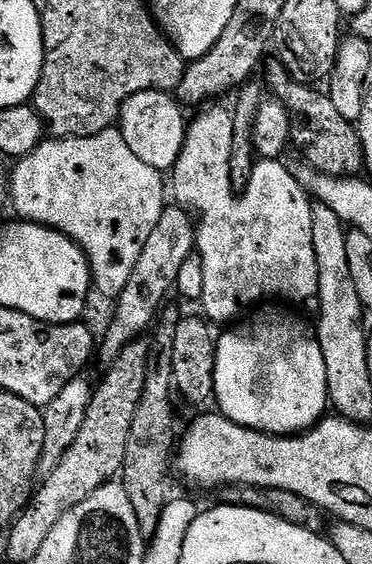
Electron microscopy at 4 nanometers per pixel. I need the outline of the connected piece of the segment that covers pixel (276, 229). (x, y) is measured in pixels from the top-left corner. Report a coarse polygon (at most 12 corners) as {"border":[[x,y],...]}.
{"border":[[233,118],[189,121],[170,172],[211,323],[320,288],[313,203],[283,161],[230,182]]}

